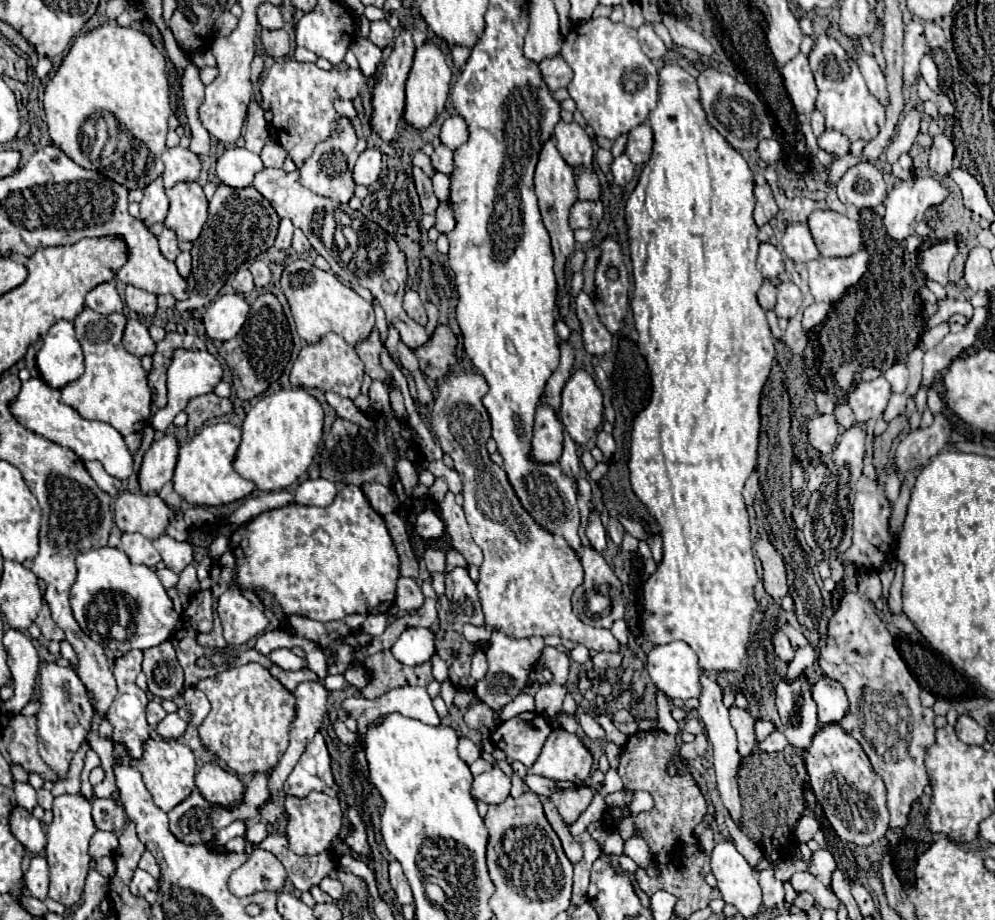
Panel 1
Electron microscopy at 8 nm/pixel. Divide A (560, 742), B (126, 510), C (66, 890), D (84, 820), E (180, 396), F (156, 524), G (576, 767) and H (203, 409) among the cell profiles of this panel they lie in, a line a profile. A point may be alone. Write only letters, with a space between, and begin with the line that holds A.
A G
B F
C D
E
H

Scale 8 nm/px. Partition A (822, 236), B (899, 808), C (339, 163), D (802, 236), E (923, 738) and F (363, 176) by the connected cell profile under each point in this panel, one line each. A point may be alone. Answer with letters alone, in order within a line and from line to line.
A
B E
C
D
F

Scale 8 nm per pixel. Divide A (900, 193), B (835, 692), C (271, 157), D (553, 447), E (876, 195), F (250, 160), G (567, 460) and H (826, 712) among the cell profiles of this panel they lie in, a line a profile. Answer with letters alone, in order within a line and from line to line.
A
B H
C
D
E
F
G

